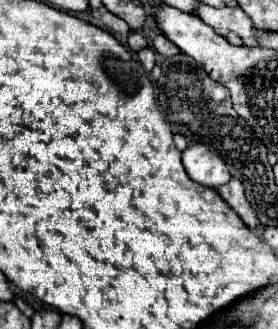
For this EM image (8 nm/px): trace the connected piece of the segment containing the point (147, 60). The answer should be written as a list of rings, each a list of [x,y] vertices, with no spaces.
[[[142,48],[142,50],[138,52],[138,60],[142,62],[142,66],[144,66],[146,70],[152,70],[154,64],[156,64],[156,54],[154,54],[152,48]]]

